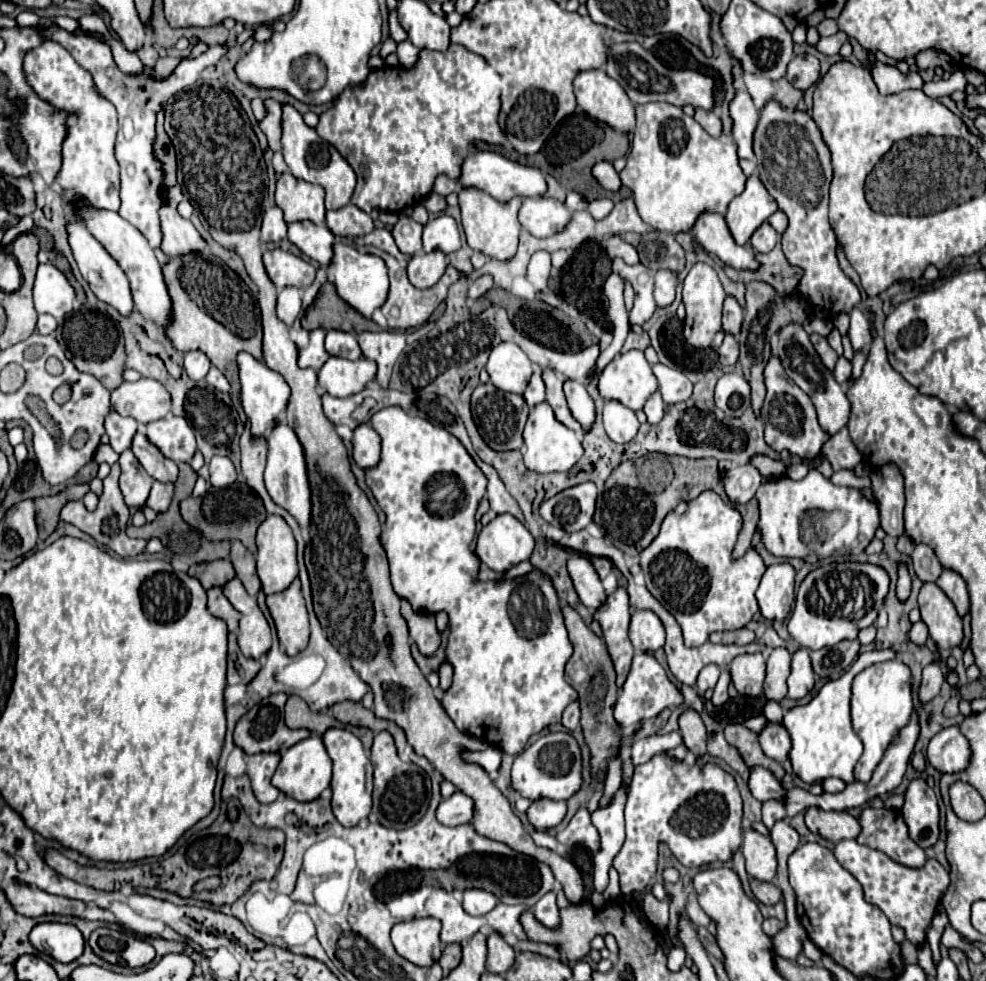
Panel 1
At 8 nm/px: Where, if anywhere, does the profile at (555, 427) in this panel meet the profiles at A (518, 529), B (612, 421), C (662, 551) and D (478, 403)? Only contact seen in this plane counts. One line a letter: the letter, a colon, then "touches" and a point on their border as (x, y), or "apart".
A: apart
B: apart
C: apart
D: touches (523, 429)

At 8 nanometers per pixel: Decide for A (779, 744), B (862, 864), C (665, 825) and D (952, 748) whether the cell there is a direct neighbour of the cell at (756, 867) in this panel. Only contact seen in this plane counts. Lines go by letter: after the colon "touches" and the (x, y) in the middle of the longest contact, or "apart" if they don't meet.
A: apart
B: apart
C: touches (742, 836)
D: apart

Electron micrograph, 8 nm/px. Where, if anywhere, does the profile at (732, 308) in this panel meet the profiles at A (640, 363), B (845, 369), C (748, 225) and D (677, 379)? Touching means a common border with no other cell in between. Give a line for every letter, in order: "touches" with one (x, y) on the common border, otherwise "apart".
A: apart
B: apart
C: apart
D: apart

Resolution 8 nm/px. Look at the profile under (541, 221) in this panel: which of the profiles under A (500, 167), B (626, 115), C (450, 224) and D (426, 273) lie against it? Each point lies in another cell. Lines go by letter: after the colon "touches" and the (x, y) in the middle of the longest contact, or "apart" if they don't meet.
A: touches (533, 196)
B: apart
C: apart
D: apart

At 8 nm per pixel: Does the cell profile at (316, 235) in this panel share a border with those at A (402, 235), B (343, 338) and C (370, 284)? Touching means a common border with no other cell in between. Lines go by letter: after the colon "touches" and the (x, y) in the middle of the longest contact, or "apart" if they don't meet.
A: apart
B: apart
C: touches (332, 252)

